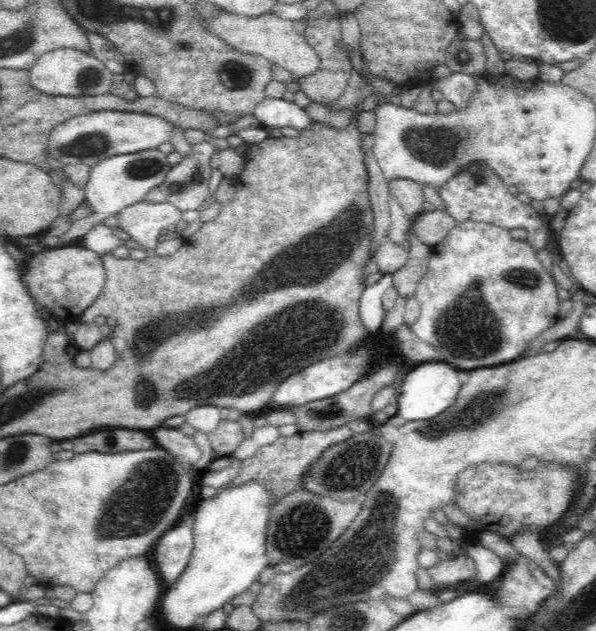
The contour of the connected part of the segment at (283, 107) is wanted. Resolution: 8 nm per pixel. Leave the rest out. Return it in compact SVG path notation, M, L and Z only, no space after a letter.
M265 97L255 106L253 115L264 128L274 126L281 129L283 126L290 126L301 131L313 124L313 119L303 107L282 98Z

